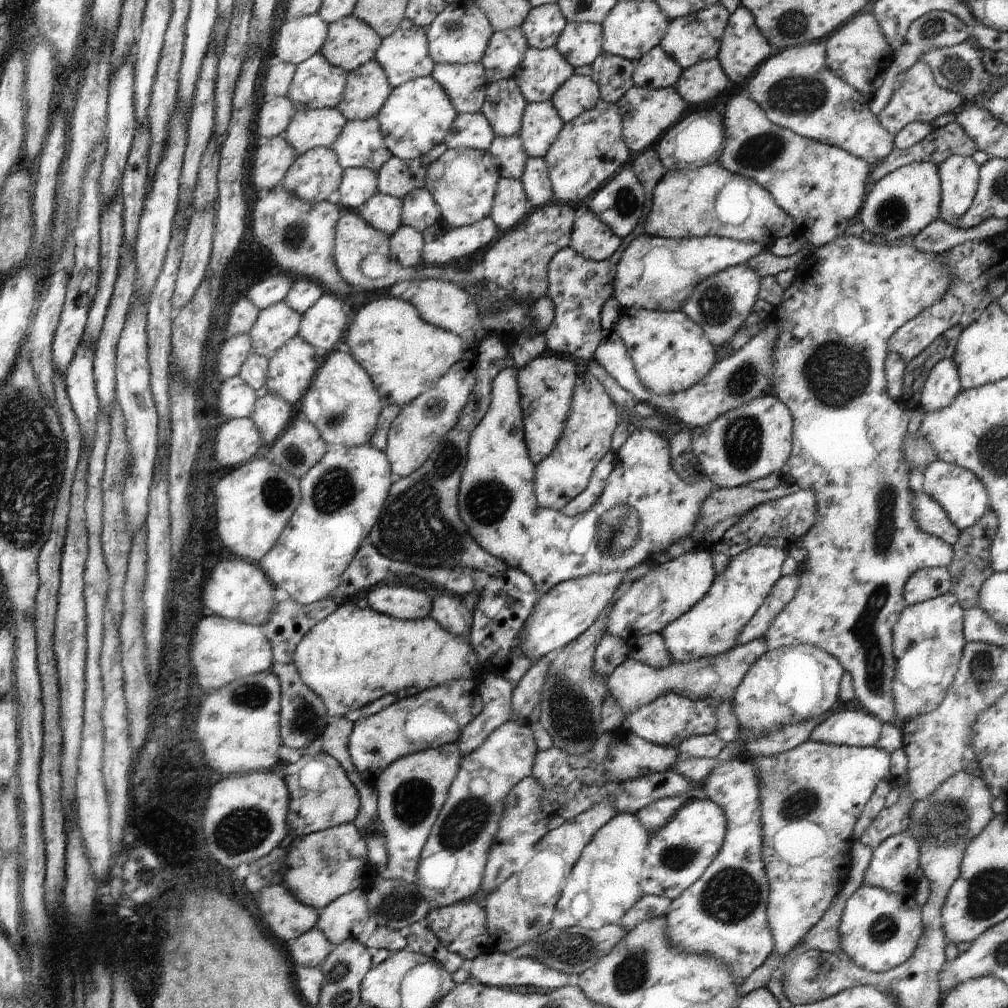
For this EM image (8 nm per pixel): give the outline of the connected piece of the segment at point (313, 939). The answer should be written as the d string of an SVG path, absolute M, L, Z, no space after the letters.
M316 927L289 942L289 945L292 963L303 967L317 967L335 947Z

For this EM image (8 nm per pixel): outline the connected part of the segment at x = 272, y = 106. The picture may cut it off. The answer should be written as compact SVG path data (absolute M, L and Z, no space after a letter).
M288 97L266 98L258 110L258 136L270 139L282 136L295 112L294 104Z

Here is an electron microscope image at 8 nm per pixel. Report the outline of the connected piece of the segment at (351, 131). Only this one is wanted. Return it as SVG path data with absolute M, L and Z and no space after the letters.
M376 117L365 121L346 121L342 132L340 132L330 148L336 153L339 165L343 169L366 167L375 173L393 155L386 148L380 130L380 123Z

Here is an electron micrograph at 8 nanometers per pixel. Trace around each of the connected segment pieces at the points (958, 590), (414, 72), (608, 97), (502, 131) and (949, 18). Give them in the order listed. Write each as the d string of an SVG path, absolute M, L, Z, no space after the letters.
M988 509L973 527L960 531L958 542L953 546L954 558L946 568L951 574L949 591L957 596L959 605L964 610L978 606L981 584L993 573L989 550L998 525L997 514L992 509Z
M406 18L390 36L382 39L373 59L385 70L386 78L392 88L418 77L430 76L435 65L429 53L426 28L420 28Z
M604 52L594 59L591 64L593 72L589 77L597 82L602 100L615 103L635 85L635 63L627 58Z
M502 79L487 85L481 113L488 119L496 137L518 135L527 100L513 79Z
M930 11L920 18L914 19L914 22L910 23L907 33L905 34L905 41L902 46L894 52L893 62L887 68L885 72L884 82L882 86L871 96L868 103L869 109L877 116L884 108L886 108L887 102L891 99L894 91L900 86L897 80L894 80L895 76L900 72L908 70L930 47L932 48L948 48L954 45L963 43L966 40L971 40L971 31L959 19L948 11Z

